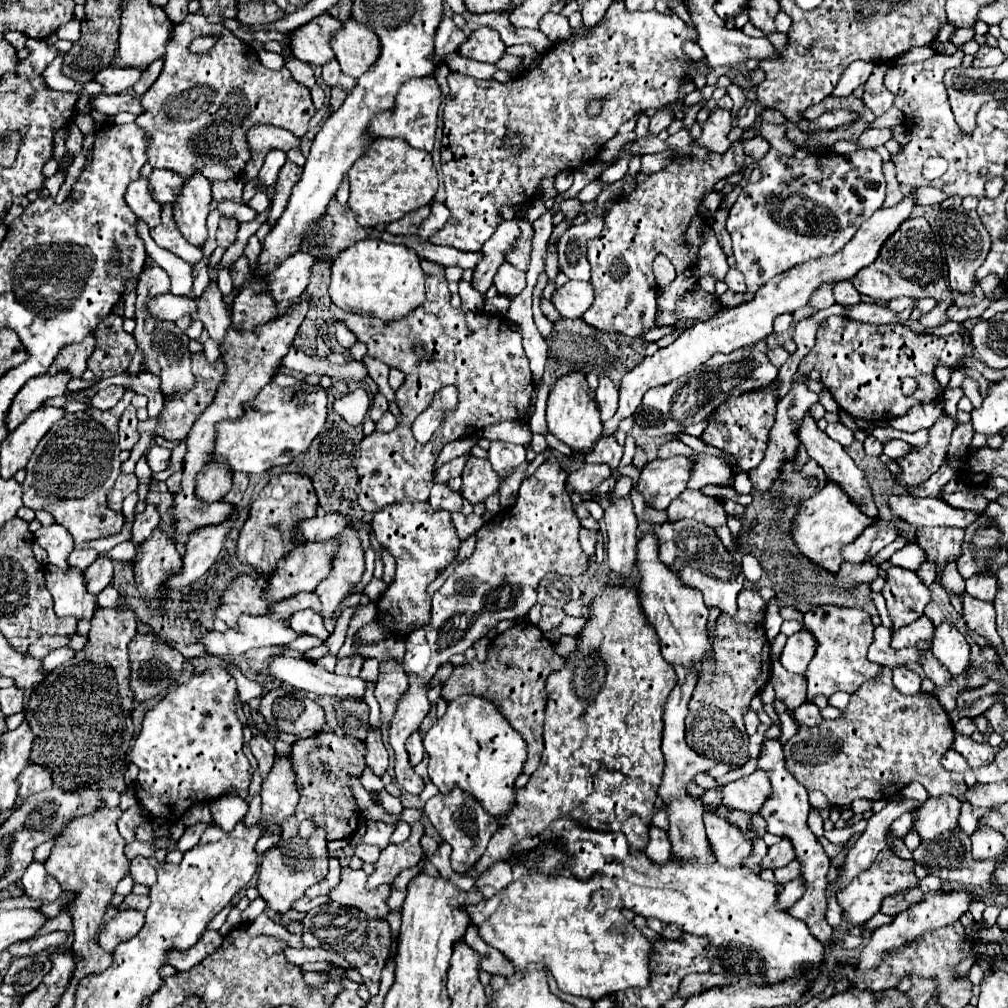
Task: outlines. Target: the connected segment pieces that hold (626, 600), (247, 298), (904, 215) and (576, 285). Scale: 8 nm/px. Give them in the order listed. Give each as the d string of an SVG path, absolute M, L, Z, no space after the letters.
M629 580L625 584L607 586L595 596L589 604L587 622L577 634L577 646L579 648L565 658L565 666L551 672L547 678L543 726L545 750L541 764L529 784L515 792L517 804L493 834L487 852L481 856L481 862L477 862L477 872L511 858L515 842L523 840L529 834L527 830L545 830L557 818L571 818L591 830L623 832L631 852L643 850L649 842L649 820L665 766L661 754L663 706L677 682L675 668L661 658L657 634L645 618L637 588Z
M243 290L233 302L231 326L235 330L253 330L273 320L273 298L269 294L251 294Z
M909 190L909 192L905 194L905 198L903 198L897 206L879 208L879 210L869 218L869 222L865 222L865 224L857 230L857 234L853 236L853 240L851 240L843 250L839 250L837 254L825 256L825 258L817 258L817 260L813 260L813 262L795 266L793 270L787 270L785 274L779 274L777 278L771 278L765 286L761 286L761 288L757 290L757 296L755 296L751 302L745 302L745 304L741 304L741 306L735 306L735 308L731 308L731 310L725 310L725 314L717 314L717 318L711 318L709 322L699 322L699 324L695 324L691 330L685 330L671 346L659 348L653 356L645 358L641 364L637 364L631 372L627 372L627 374L621 378L621 386L619 386L619 408L617 408L615 416L613 416L609 422L605 422L605 428L603 428L601 438L611 436L611 434L619 428L619 422L621 422L623 418L635 414L635 408L641 404L643 394L645 394L647 390L651 390L651 388L655 388L655 386L665 386L665 384L669 384L669 382L673 382L673 380L677 380L677 378L681 378L681 376L693 372L697 366L705 364L705 362L707 362L713 354L717 354L717 352L721 352L721 354L731 354L731 352L737 350L737 348L745 348L745 346L751 346L751 344L755 344L755 342L767 338L767 336L773 332L773 320L775 320L777 316L785 314L785 312L795 312L795 310L801 308L801 306L809 306L809 298L811 298L813 290L817 290L817 286L819 286L821 282L851 280L861 268L873 264L873 260L879 256L879 252L881 252L885 240L887 240L891 234L897 232L897 228L911 216L913 208L915 208L915 190Z
M569 280L561 288L555 288L551 302L561 318L581 318L581 314L593 304L593 288L589 282Z

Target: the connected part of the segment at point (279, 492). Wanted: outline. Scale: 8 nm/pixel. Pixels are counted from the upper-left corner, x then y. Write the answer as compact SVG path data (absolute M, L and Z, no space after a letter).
M279 474L269 480L269 484L259 492L257 500L251 504L249 518L241 528L237 540L237 556L241 562L253 566L259 574L269 576L269 570L295 546L289 546L289 534L301 518L317 514L317 496L307 474Z

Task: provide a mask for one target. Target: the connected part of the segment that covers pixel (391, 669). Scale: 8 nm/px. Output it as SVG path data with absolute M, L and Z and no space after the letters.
M379 660L379 678L375 682L375 698L381 706L383 720L391 722L399 696L407 690L407 678L403 666L395 660Z

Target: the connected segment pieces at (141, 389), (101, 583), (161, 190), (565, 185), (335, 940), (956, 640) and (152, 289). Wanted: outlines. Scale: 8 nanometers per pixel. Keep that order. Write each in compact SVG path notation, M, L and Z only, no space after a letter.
M141 372L139 376L131 376L127 373L121 374L121 376L115 376L115 378L109 378L109 380L101 380L99 384L83 390L79 394L79 400L85 402L85 398L101 388L107 388L111 384L123 384L123 386L133 386L133 390L138 395L145 395L149 398L149 416L151 418L157 418L161 414L161 408L163 408L163 394L159 390L159 374L153 374L153 372Z
M99 556L87 570L85 570L85 578L87 578L87 590L91 594L99 594L105 586L111 584L113 578L113 562L109 558Z
M153 170L149 176L149 190L157 204L173 202L177 186L181 186L181 176L173 170Z
M569 170L559 173L554 180L554 187L559 193L567 191L572 184L573 172Z
M323 904L323 906L309 910L303 924L305 924L303 928L305 946L311 946L311 942L315 940L325 940L325 950L331 950L343 956L347 962L351 962L359 970L371 996L379 992L381 970L389 956L389 950L387 950L389 948L389 924L387 922L379 922L379 918L367 918L361 910L351 908L351 906Z
M939 624L935 628L933 640L933 654L937 654L939 662L953 674L959 676L965 672L965 666L969 666L971 662L971 652L969 652L969 644L963 638L963 634L953 626L953 624Z
M145 258L145 270L137 282L137 290L143 290L143 302L147 302L149 298L155 298L159 294L167 294L169 292L169 276L167 272L153 262L153 258Z

